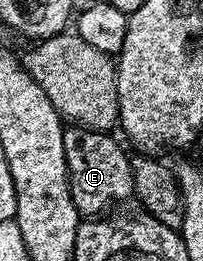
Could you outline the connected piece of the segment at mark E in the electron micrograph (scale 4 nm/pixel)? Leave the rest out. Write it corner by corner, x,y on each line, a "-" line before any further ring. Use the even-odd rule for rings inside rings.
76,124
70,125
68,129
66,129
65,135
63,136
63,152
65,153
65,159
67,160
67,168
69,169
69,191
71,192
71,196
73,197
73,202
77,205
77,213
81,216
97,216
102,213
101,210
104,206
109,206
113,201
116,200
117,194
127,194
127,196
133,194
133,173
131,172
131,168
129,167
129,163
131,161
130,155
125,155
125,150
120,146
119,143
113,139
114,135
109,132
102,132
100,130
87,130
84,126
78,126

